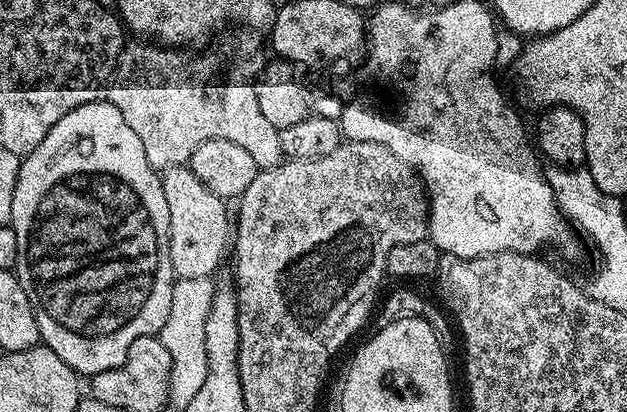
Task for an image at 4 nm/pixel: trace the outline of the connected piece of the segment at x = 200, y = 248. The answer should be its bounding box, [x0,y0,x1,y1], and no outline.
[162,165,230,279]

